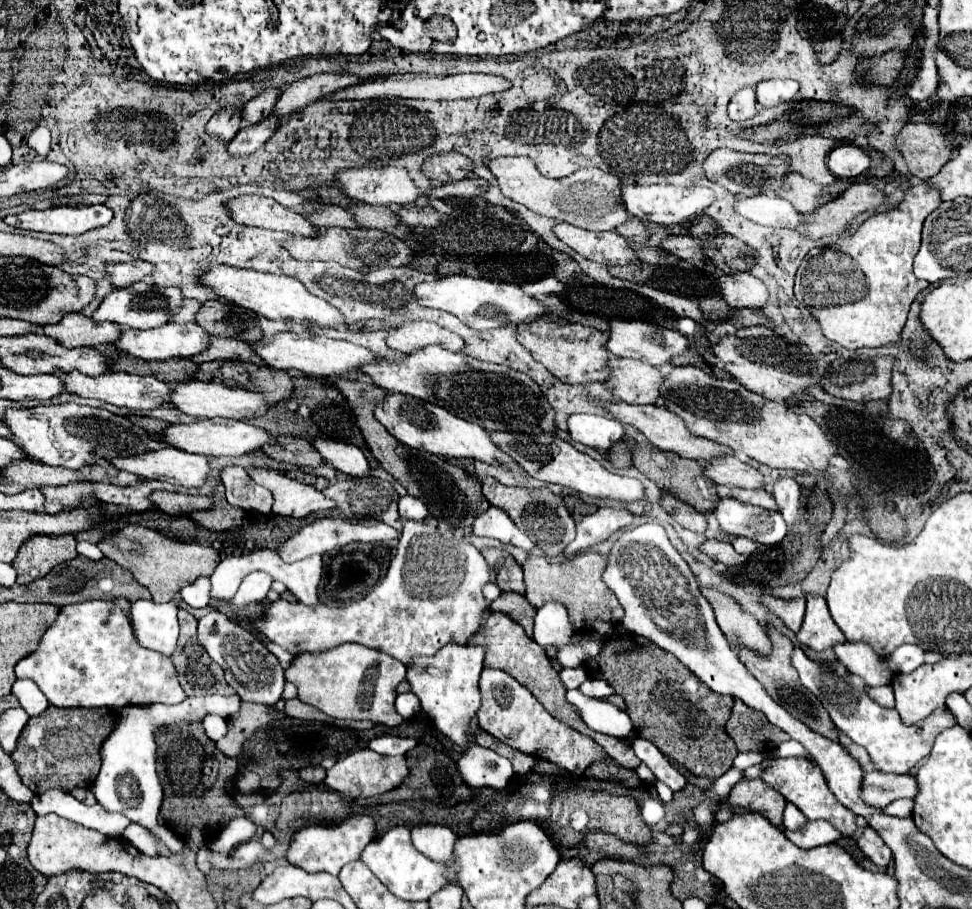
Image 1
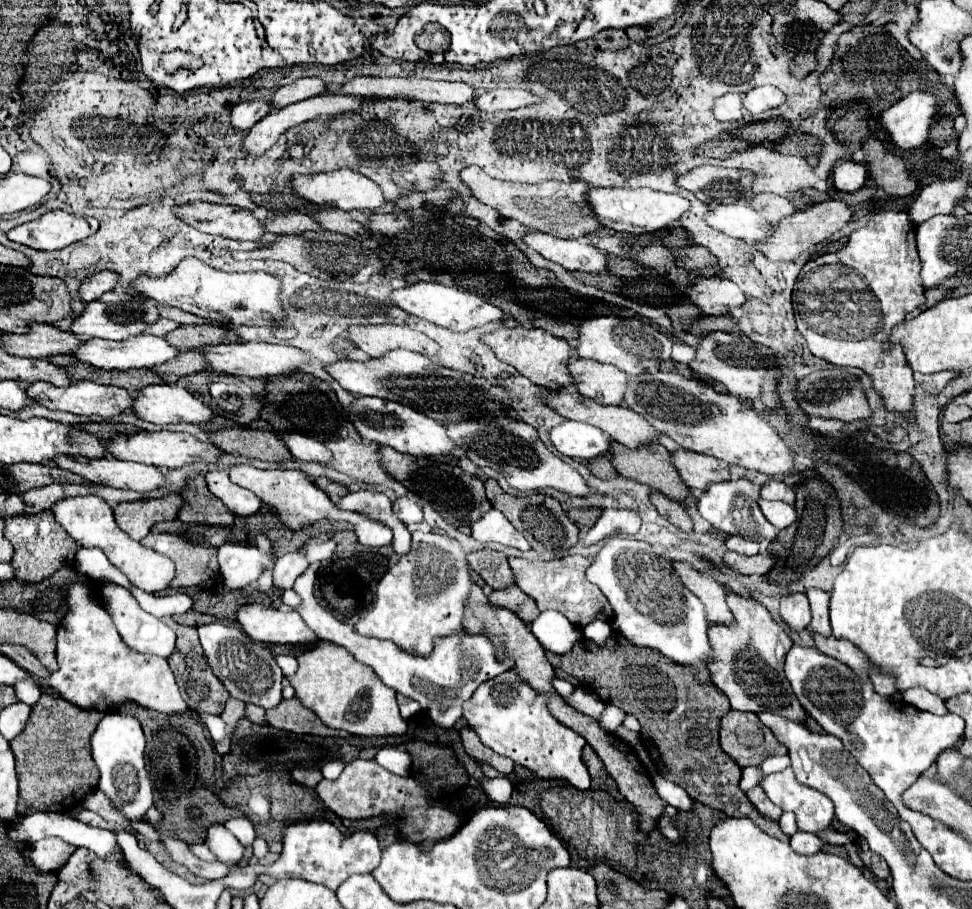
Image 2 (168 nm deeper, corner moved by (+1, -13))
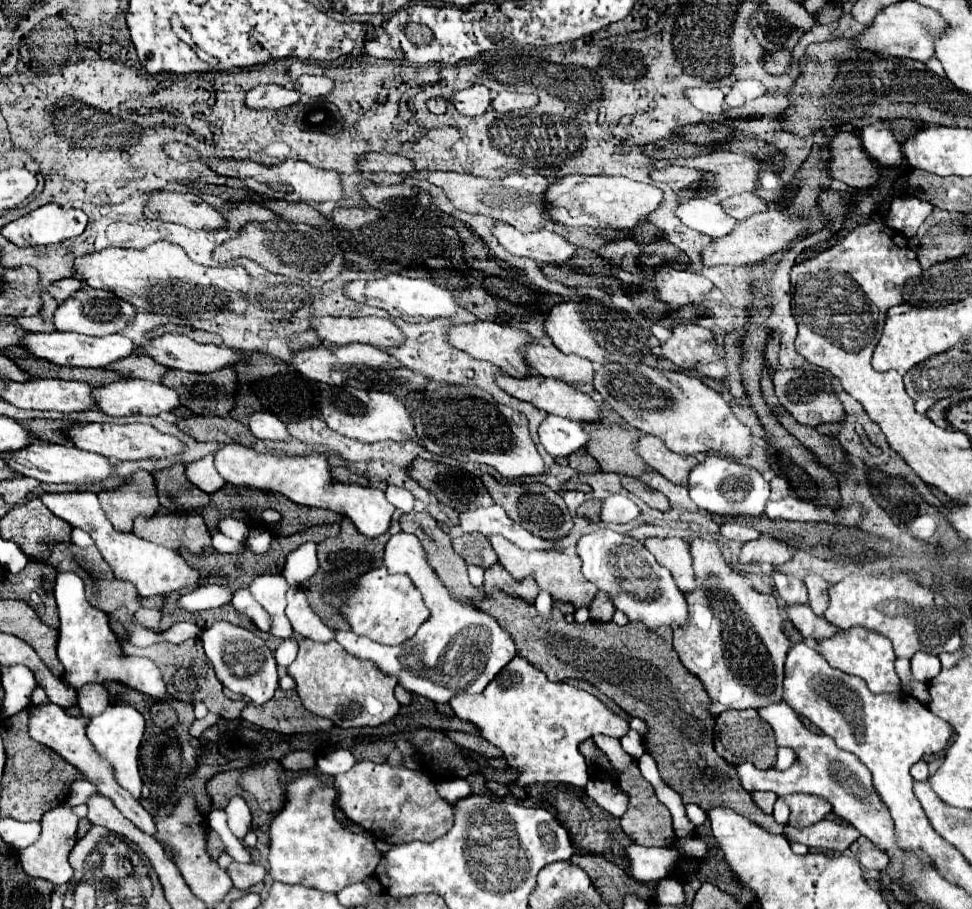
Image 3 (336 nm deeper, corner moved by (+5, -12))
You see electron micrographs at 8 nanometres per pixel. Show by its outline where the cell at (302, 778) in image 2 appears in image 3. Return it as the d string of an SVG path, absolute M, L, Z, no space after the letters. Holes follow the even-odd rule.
M294 751L294 753L288 753L280 763L288 771L308 771L316 765L316 759L308 751Z

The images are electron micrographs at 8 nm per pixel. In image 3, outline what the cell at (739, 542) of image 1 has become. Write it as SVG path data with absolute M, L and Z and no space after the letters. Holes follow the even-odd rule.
M724 523L720 527L720 533L730 539L730 541L740 541L740 543L748 543L748 541L756 541L760 537L760 533L750 527L750 525L742 525L742 523Z

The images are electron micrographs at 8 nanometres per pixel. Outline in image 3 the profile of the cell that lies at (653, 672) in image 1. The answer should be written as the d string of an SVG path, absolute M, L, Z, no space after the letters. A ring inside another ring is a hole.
M502 591L482 595L478 605L512 635L518 655L540 669L550 681L584 679L610 697L622 711L642 719L648 727L646 753L654 757L662 779L666 779L684 803L696 803L704 811L728 807L772 835L784 833L784 825L778 825L772 815L762 813L750 793L740 787L736 767L714 751L716 717L710 713L710 697L704 685L680 663L672 645L672 629L646 631L636 623L622 627L600 621L586 625L566 623L558 609L554 609L554 623L542 623L534 605L522 603L522 599L514 599ZM706 771L712 771L716 777L710 777Z

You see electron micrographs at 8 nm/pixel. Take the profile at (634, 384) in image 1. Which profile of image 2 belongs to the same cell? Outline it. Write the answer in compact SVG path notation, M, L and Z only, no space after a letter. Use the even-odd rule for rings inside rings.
M572 356L566 362L566 366L574 378L574 386L582 396L592 398L600 404L622 404L622 394L628 386L628 376L622 370L610 364L584 360L576 356Z

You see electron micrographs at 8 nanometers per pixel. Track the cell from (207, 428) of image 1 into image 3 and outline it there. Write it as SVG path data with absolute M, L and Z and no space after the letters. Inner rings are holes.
M86 423L86 425L74 425L68 431L70 441L90 453L98 453L104 457L114 457L118 461L140 461L140 459L166 459L180 455L186 447L182 445L180 439L174 435L164 435L156 431L152 425L144 423L130 423L130 425L118 425L118 423Z

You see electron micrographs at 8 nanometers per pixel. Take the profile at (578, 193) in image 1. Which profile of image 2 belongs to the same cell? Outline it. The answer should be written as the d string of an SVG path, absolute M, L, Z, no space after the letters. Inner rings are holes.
M478 166L464 168L460 172L460 180L470 188L476 200L498 210L504 218L514 218L522 222L530 230L540 230L544 234L558 236L558 238L582 238L600 226L584 198L590 184L582 180L576 180L572 184L564 184L556 180L548 180L540 184L514 184L514 182L502 182L490 178Z

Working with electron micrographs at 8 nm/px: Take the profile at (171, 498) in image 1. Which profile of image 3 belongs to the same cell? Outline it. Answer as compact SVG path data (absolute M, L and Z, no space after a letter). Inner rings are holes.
M138 471L132 483L126 483L116 491L98 493L98 499L114 529L122 533L132 531L136 517L150 517L160 509L154 477L146 471Z

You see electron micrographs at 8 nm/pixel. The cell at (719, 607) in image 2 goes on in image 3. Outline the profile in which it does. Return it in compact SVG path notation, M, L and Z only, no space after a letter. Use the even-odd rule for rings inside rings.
M646 539L646 549L654 553L656 561L672 571L680 591L696 591L696 573L692 567L690 545L682 539Z

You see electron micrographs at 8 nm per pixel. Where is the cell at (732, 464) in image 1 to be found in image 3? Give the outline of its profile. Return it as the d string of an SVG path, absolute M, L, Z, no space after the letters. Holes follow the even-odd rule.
M642 435L636 443L638 455L660 475L676 485L688 485L690 471L700 463L696 457L678 455L670 451L658 437Z

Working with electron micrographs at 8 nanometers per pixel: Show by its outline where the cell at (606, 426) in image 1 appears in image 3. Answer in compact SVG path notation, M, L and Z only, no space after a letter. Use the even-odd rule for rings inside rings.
M548 415L542 421L538 435L540 435L540 443L544 445L544 449L554 457L568 457L574 451L584 449L590 439L582 423L556 417L556 415Z

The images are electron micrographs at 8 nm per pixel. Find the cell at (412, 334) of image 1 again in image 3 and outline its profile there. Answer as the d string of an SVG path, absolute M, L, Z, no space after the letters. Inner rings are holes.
M318 317L312 321L320 339L332 345L368 343L380 349L404 343L404 333L390 319L380 317Z

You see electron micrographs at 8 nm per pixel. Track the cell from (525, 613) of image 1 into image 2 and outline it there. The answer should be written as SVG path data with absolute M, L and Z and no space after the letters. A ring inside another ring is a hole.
M512 584L510 588L504 588L504 590L494 590L490 594L490 602L512 610L524 624L532 624L534 618L540 614L534 600L530 600L530 596L526 596L516 584Z

